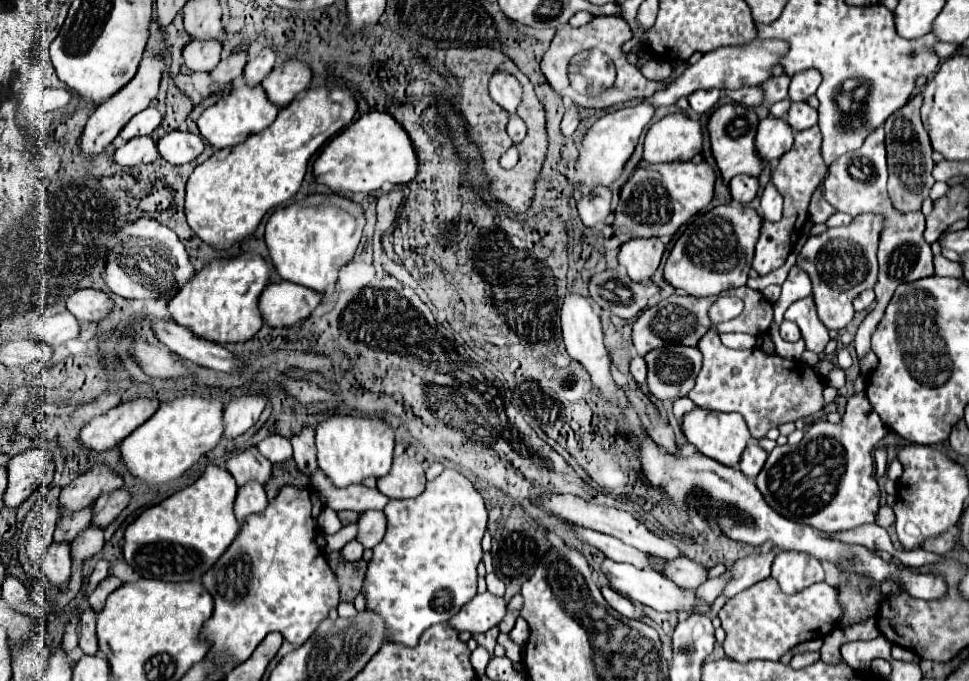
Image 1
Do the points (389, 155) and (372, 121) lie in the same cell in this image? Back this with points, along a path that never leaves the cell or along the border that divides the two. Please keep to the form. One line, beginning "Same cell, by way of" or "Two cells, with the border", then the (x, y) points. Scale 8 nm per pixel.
Same cell, by way of (379, 141)

